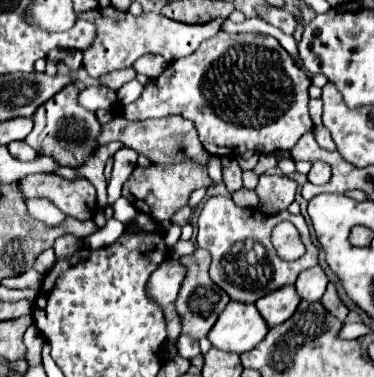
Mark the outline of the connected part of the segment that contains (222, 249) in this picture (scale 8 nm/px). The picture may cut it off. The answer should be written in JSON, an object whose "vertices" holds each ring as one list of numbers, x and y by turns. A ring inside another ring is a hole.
{"vertices":[[211,196,199,214,199,234,197,244,201,248,207,248,213,256,209,276,219,288,227,292,231,300,243,302,243,304,255,304,261,296,275,292,287,284,295,284,295,278,317,264,317,248,311,244,309,228,303,220,303,216,293,216,287,210,275,216,259,214,257,208,241,208,237,206,229,196],[281,220,289,220,295,224,295,228,301,234,301,240,305,244,305,254,295,262,283,262,269,240,271,230]]}

